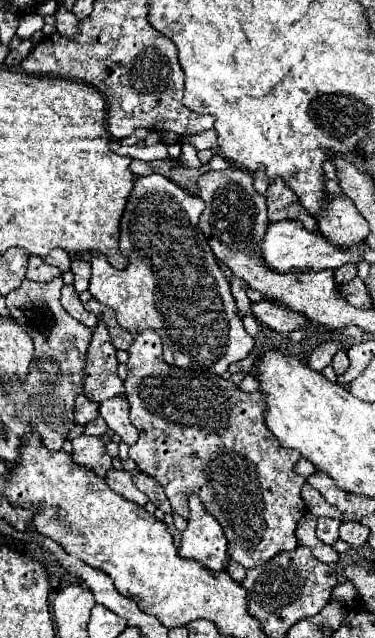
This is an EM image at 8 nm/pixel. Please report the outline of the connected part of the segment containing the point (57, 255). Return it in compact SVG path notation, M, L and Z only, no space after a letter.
M60 248L52 250L44 260L46 260L48 264L52 264L52 266L60 268L60 272L70 270L70 254L68 254L68 252L64 252L64 250L60 250Z

